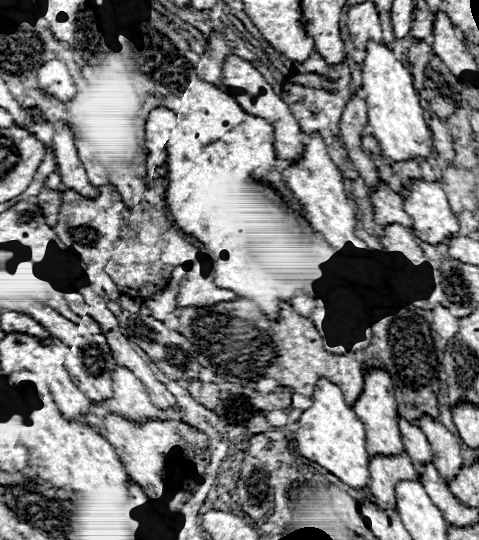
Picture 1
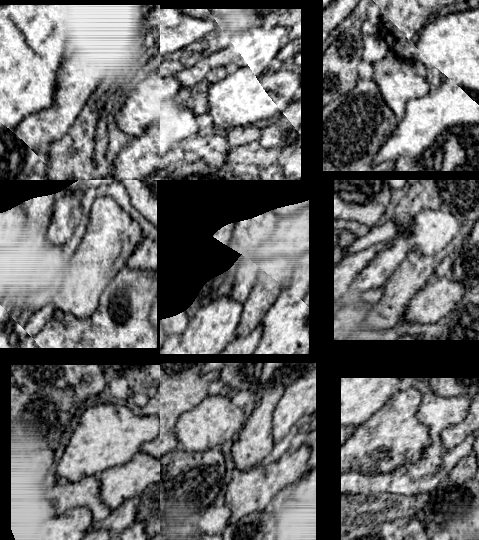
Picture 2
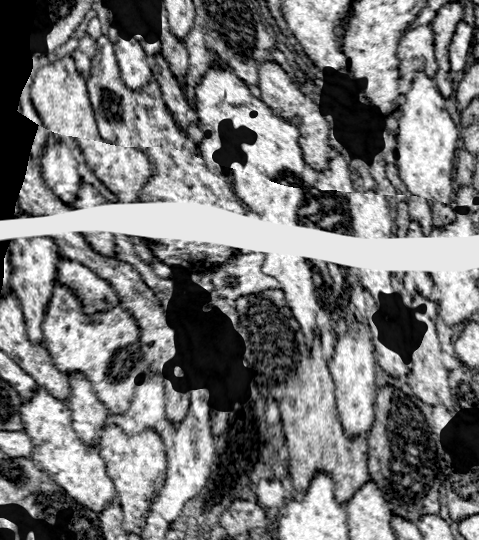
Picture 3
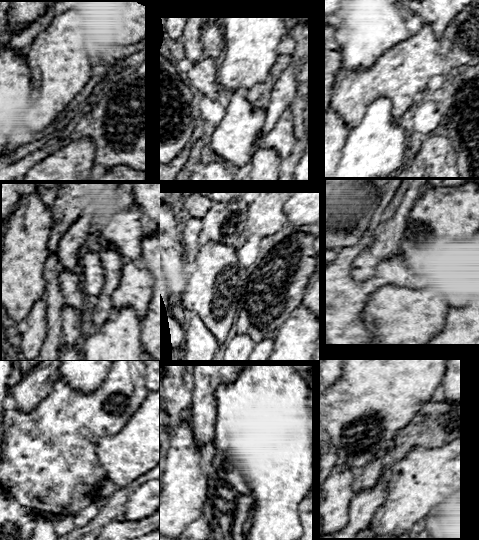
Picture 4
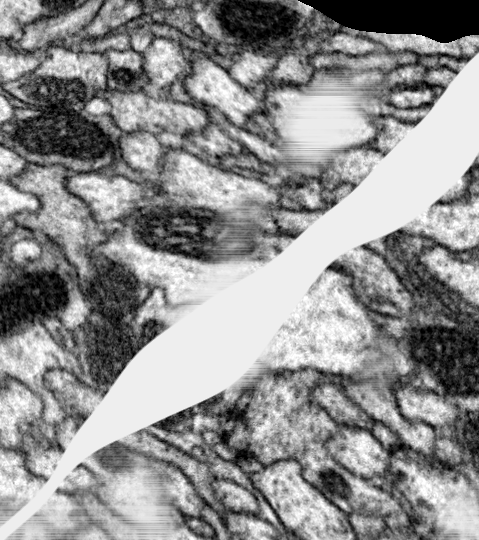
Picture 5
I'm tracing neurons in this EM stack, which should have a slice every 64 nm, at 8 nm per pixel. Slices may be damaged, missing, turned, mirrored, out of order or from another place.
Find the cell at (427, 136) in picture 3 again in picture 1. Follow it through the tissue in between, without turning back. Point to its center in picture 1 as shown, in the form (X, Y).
(393, 99)

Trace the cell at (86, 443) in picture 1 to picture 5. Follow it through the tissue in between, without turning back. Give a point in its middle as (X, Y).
(5, 481)

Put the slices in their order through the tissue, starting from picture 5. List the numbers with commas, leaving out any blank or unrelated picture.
5, 4, 3, 2, 1

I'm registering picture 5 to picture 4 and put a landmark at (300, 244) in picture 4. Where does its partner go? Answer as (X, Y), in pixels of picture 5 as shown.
(107, 155)

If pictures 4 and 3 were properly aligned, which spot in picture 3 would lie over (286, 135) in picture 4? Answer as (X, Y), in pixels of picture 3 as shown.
(412, 284)

